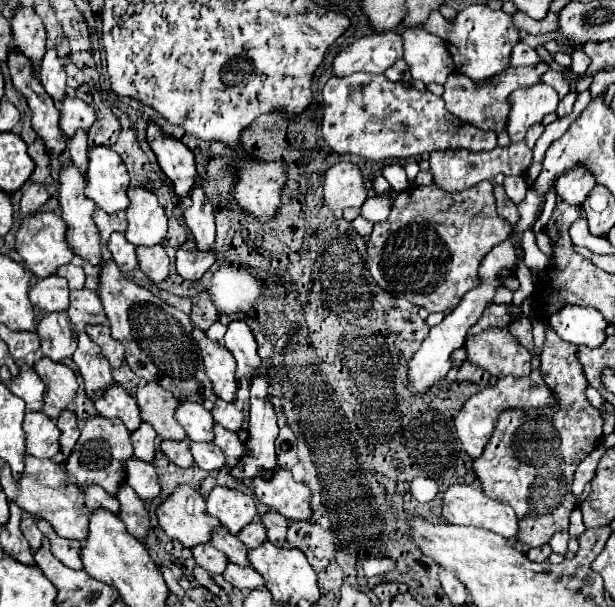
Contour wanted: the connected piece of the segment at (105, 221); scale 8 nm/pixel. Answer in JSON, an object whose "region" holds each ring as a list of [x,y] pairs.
{"region":[[[99,208],[99,210],[95,212],[95,224],[97,224],[97,228],[99,228],[101,240],[107,242],[113,232],[125,232],[125,228],[127,228],[127,216],[125,216],[125,212],[107,214],[107,212],[103,212],[103,210]]]}

